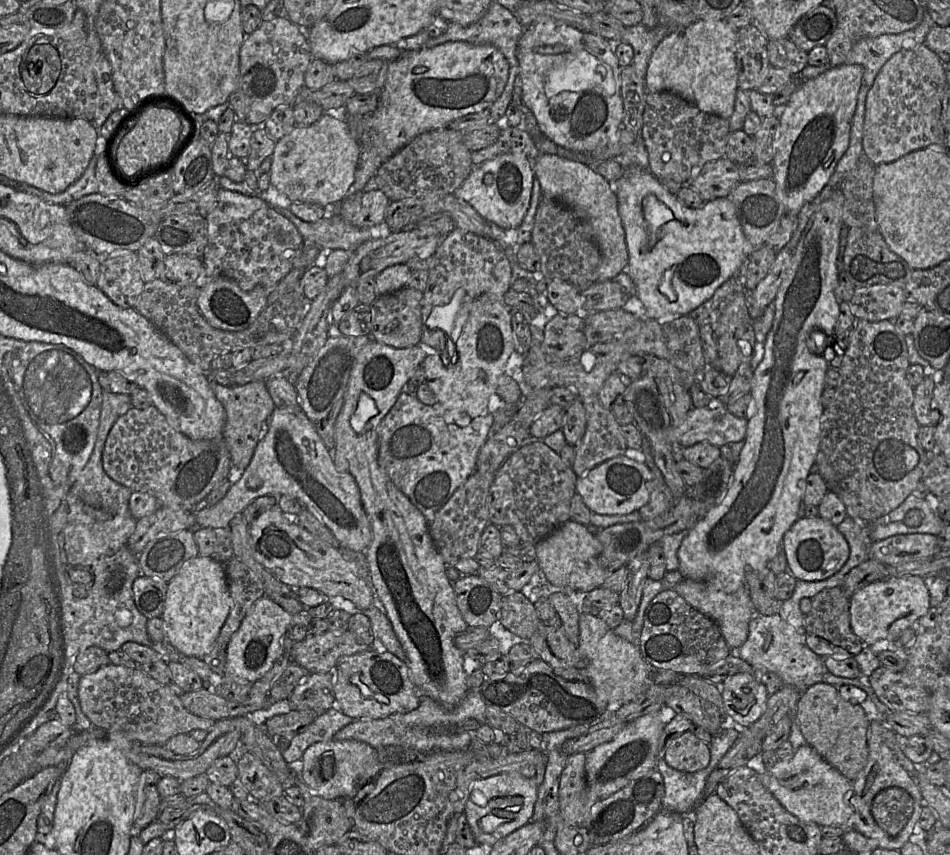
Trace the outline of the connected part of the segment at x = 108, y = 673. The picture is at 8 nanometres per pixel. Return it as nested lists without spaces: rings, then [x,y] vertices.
[[[108,664],[81,676],[78,698],[82,712],[92,726],[106,733],[123,733],[133,743],[164,745],[171,737],[193,730],[209,731],[215,721],[196,716],[186,710],[180,698],[167,685],[146,675],[139,666],[127,668]]]

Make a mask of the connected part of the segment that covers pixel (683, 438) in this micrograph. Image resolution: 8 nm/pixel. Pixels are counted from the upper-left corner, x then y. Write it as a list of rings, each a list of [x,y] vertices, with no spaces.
[[[714,402],[705,408],[691,408],[684,420],[677,426],[670,427],[670,442],[672,445],[689,447],[697,443],[706,442],[720,448],[726,444],[733,444],[744,440],[747,432],[748,420],[732,415],[725,404]]]

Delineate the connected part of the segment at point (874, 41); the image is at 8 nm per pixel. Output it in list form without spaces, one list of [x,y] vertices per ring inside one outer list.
[[[926,11],[922,22],[913,29],[899,34],[862,38],[853,45],[844,64],[861,65],[864,69],[863,83],[871,88],[882,67],[894,54],[923,44],[934,26],[933,20]]]

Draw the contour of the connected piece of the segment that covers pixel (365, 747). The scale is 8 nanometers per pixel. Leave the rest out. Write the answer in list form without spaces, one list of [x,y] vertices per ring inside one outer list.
[[[332,740],[312,744],[305,750],[299,763],[301,778],[306,786],[314,794],[327,800],[353,797],[359,785],[375,776],[382,767],[381,763],[377,760],[377,750],[367,743],[355,740]]]

